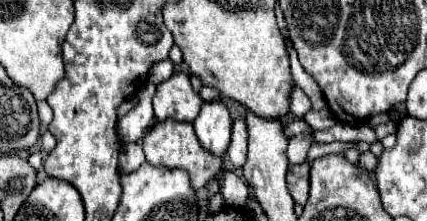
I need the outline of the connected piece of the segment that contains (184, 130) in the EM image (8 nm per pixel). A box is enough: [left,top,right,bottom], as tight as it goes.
[142,121,222,191]

